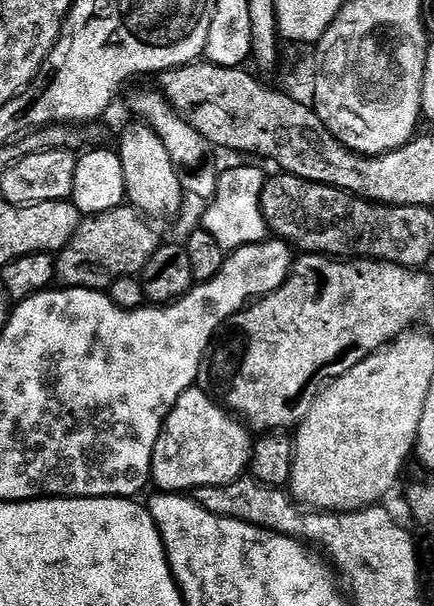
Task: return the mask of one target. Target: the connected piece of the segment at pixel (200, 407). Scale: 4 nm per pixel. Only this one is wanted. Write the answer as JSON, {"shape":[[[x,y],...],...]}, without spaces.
{"shape":[[[195,385],[186,391],[176,401],[176,405],[170,410],[170,415],[166,419],[166,423],[162,426],[162,432],[158,438],[158,444],[154,450],[154,469],[152,472],[152,483],[159,492],[162,493],[194,493],[200,487],[223,487],[224,484],[232,484],[238,478],[241,478],[247,471],[245,471],[249,461],[252,461],[254,443],[247,429],[240,423],[236,423],[234,418],[224,407],[221,402],[213,403],[204,392],[201,391],[201,386]]]}

